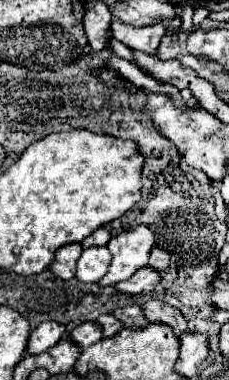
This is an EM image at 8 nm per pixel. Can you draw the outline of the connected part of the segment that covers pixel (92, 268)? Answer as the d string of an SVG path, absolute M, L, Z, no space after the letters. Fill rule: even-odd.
M89 247L81 253L75 277L83 279L83 283L95 283L99 281L111 263L111 253L107 247Z

